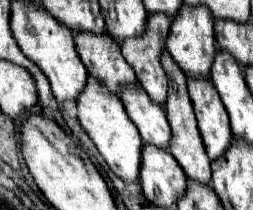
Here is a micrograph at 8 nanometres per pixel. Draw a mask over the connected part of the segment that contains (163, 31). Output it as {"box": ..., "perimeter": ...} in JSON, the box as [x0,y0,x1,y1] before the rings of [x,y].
{"box":[121,16,171,106],"perimeter":[[[149,16],[147,32],[135,36],[135,40],[123,40],[121,44],[121,52],[133,66],[139,84],[147,90],[151,100],[161,106],[167,98],[167,76],[161,66],[161,54],[169,34],[169,24],[171,20],[167,20],[167,16]]]}

